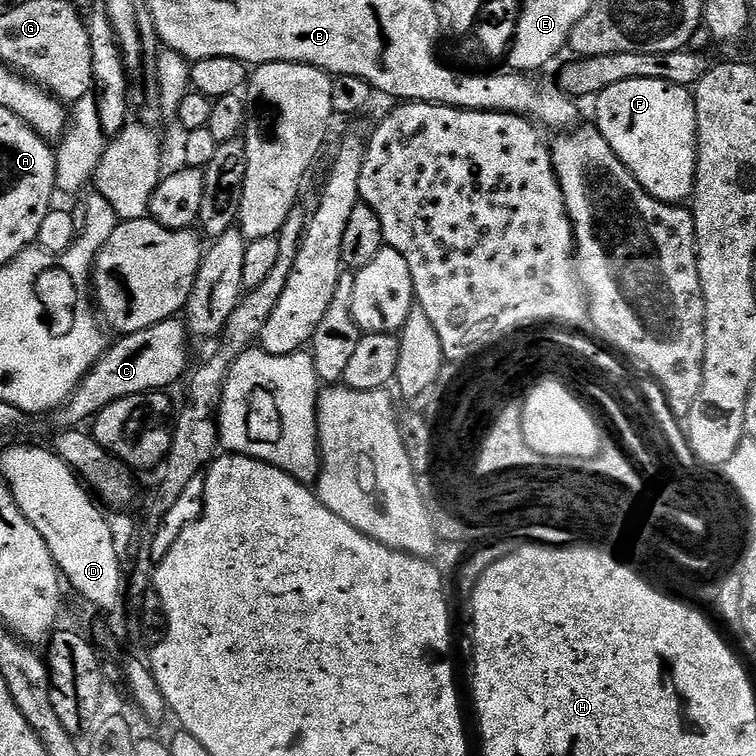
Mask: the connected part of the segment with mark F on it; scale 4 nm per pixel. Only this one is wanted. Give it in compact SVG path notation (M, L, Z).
M634 78L618 82L595 97L596 120L602 138L610 142L614 154L634 174L634 178L655 200L679 205L692 195L696 181L696 102L687 87L654 78Z

